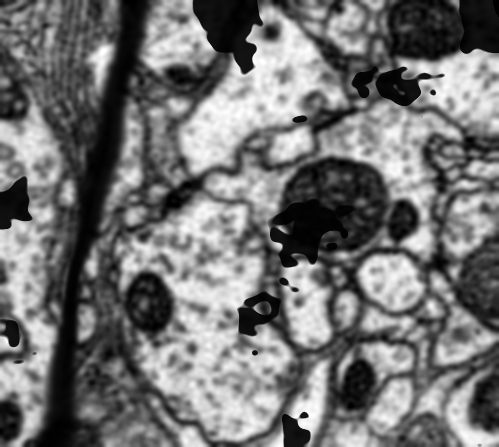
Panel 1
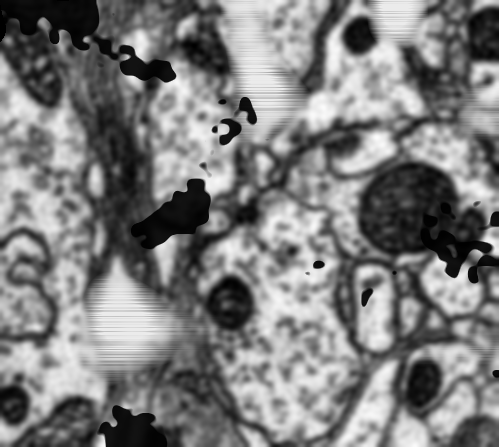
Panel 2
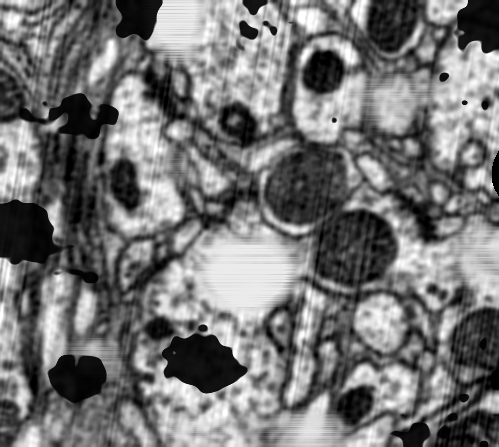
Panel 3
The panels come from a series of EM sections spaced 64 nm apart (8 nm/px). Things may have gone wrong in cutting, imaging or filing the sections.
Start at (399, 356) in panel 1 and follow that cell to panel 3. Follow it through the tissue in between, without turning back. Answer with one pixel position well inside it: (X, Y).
(393, 390)

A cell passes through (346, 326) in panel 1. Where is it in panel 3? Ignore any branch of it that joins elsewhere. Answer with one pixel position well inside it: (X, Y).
(329, 356)

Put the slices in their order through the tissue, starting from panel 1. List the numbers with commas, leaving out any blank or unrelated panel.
1, 2, 3

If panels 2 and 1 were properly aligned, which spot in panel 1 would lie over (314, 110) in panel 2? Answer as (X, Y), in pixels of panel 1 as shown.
(228, 106)

